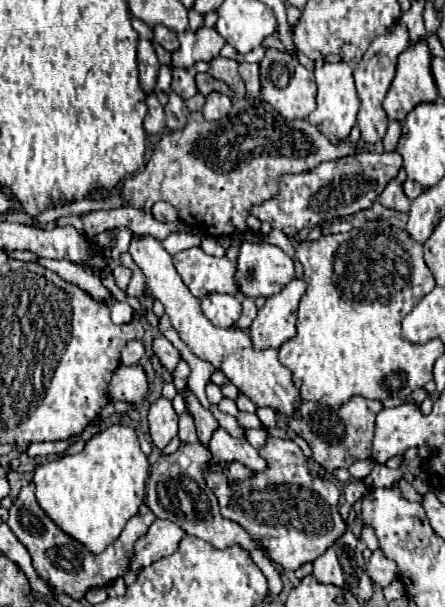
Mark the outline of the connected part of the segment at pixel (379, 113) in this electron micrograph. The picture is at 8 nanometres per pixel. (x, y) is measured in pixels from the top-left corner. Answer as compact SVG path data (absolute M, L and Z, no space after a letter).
M399 21L383 37L377 37L377 39L371 41L367 53L363 55L361 63L353 71L357 95L359 95L359 101L361 101L361 109L359 109L359 115L357 115L357 125L361 129L361 141L365 141L369 145L377 145L383 139L385 131L387 131L389 119L387 119L385 109L383 109L383 99L385 99L385 93L387 93L387 89L389 89L389 85L393 81L397 57L407 45L409 45L407 25Z

